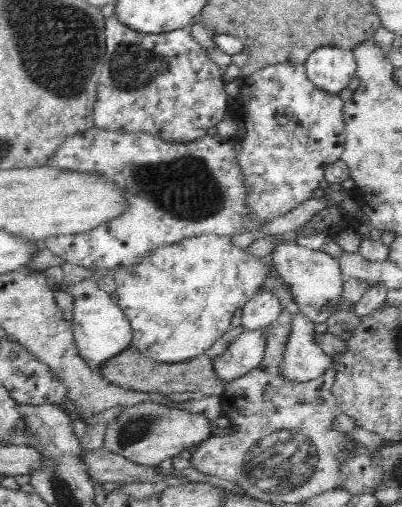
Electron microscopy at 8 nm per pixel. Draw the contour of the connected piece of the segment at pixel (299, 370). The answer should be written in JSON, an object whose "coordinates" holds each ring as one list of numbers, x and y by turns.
{"coordinates":[[297,312,290,341,283,356,282,371,287,379,311,380,318,378,333,365,327,355,313,340,314,322]]}

